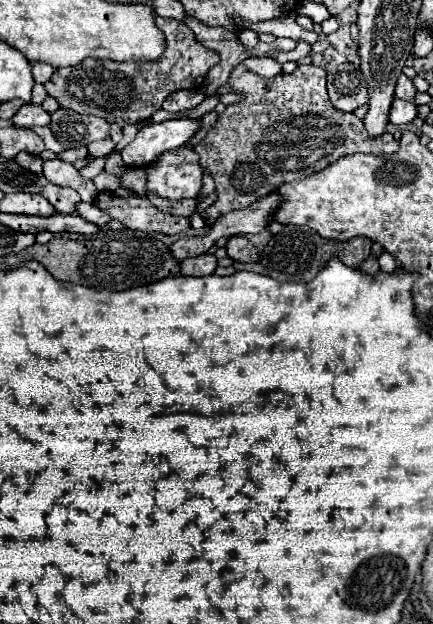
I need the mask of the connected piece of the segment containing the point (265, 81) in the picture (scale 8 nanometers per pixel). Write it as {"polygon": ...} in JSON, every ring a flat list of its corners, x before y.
{"polygon":[[238,64,230,74,228,84,232,86,232,92,244,92,244,100,226,106,226,110,218,116,214,128,210,128,208,138,204,138,200,144,194,146,196,154,200,156,200,166,210,170,218,192,218,200,206,210,208,224,218,220,226,212,240,210,254,204,262,196,274,192,280,184,300,180,314,172,324,170,328,164,334,164,340,156,358,154,358,152,382,156,398,150,398,142,392,138,392,134,384,132,382,136,374,138,366,132,364,124,356,114,344,114,332,106,326,92,326,70,320,66,312,66,312,64,298,66,292,74,262,78,246,70,244,64]]}

